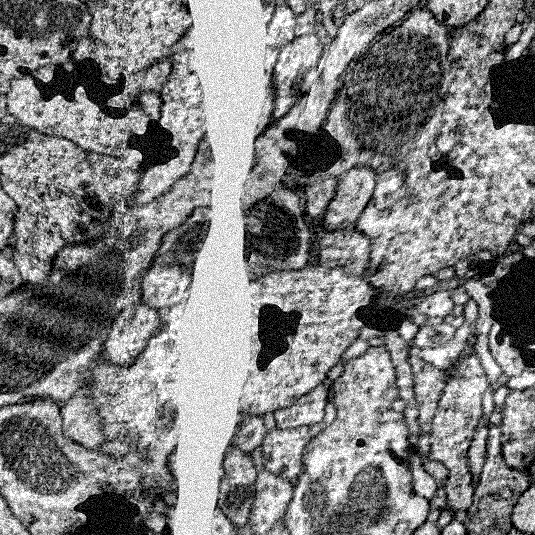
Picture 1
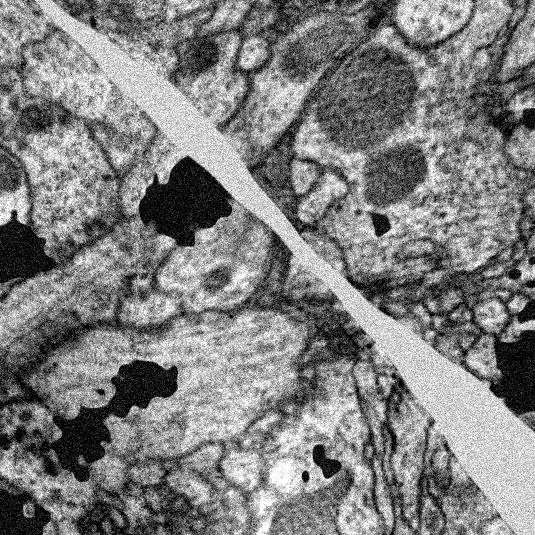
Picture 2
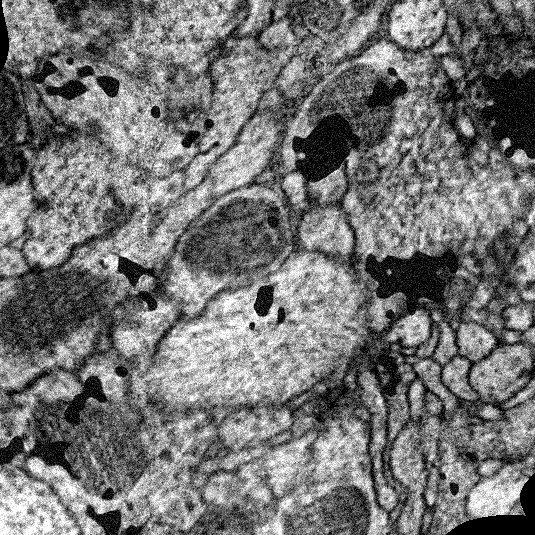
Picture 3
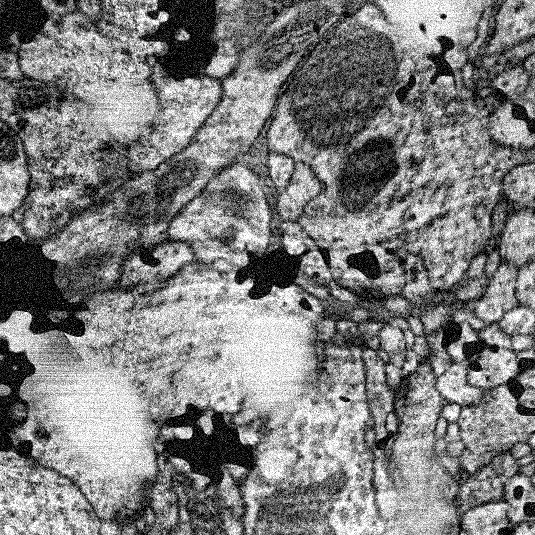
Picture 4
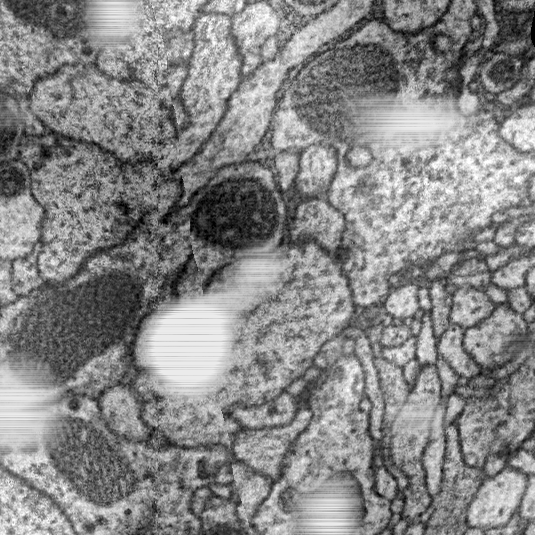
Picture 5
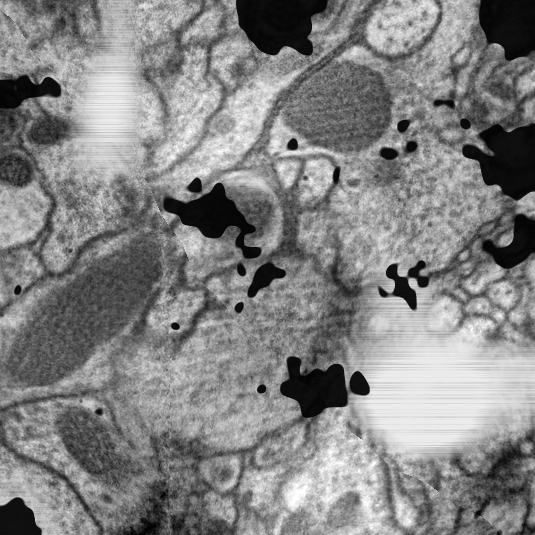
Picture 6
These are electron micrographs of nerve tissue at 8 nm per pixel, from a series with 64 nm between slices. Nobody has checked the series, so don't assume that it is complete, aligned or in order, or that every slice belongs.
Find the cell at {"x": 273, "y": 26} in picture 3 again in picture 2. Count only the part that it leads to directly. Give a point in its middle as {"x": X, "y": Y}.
{"x": 255, "y": 53}

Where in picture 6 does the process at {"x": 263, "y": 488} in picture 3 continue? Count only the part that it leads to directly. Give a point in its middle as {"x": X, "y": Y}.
{"x": 249, "y": 534}

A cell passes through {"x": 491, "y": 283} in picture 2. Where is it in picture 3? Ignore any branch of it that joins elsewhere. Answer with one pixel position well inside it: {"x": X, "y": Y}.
{"x": 517, "y": 319}

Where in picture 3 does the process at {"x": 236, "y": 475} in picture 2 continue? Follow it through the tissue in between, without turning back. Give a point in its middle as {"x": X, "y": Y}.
{"x": 289, "y": 467}

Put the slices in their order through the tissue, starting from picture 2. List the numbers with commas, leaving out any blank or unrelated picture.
2, 4, 6, 1, 5, 3

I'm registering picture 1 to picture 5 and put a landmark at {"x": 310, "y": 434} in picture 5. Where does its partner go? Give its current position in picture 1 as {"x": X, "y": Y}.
{"x": 336, "y": 431}

